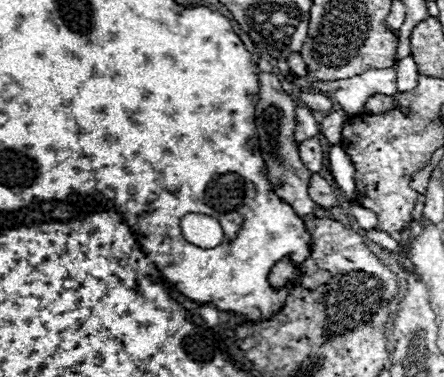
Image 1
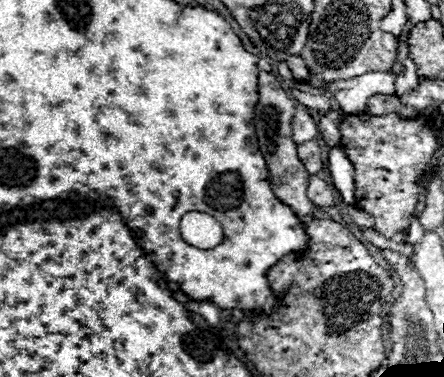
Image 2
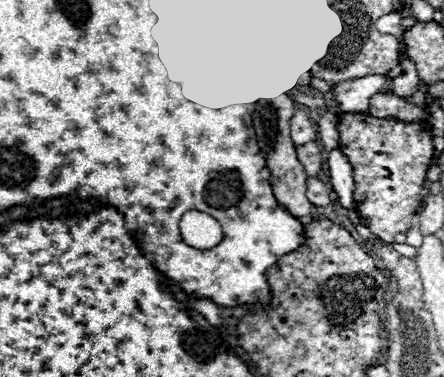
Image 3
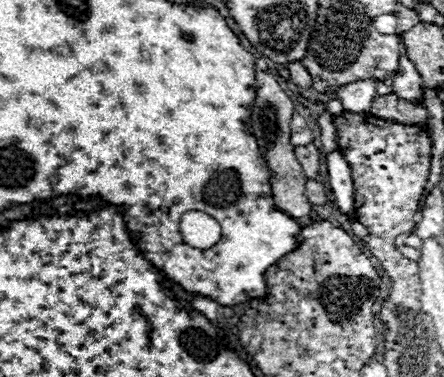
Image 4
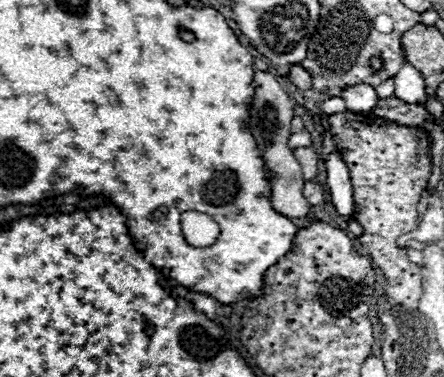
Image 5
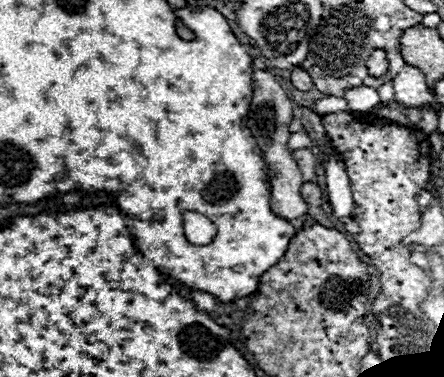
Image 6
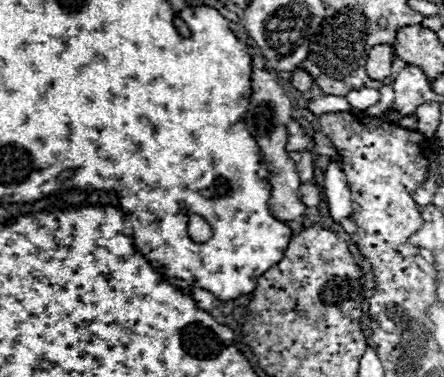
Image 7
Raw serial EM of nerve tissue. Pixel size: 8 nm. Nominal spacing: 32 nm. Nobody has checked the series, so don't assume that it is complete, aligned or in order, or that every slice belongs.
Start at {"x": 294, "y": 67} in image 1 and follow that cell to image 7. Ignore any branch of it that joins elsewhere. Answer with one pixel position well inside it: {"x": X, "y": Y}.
{"x": 301, "y": 80}

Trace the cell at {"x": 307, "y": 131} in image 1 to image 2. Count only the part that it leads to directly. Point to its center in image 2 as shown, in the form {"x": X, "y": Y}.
{"x": 305, "y": 128}

